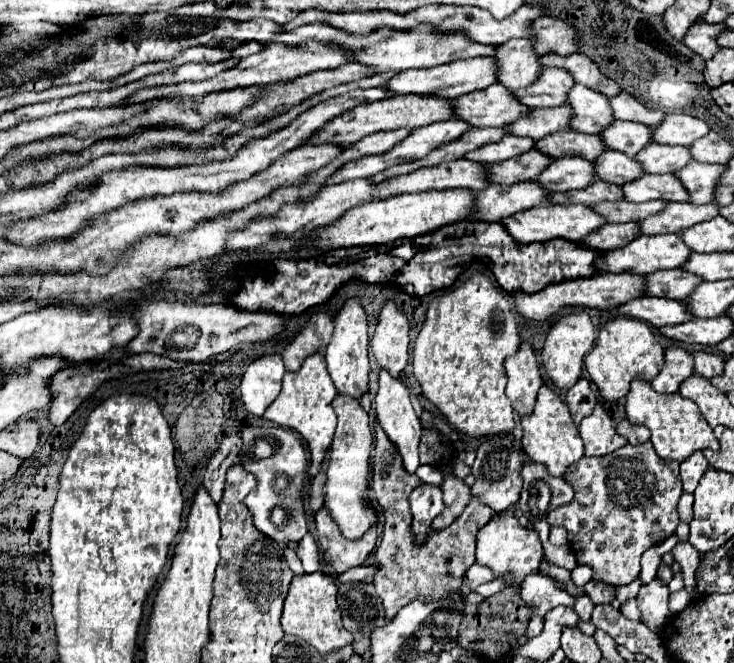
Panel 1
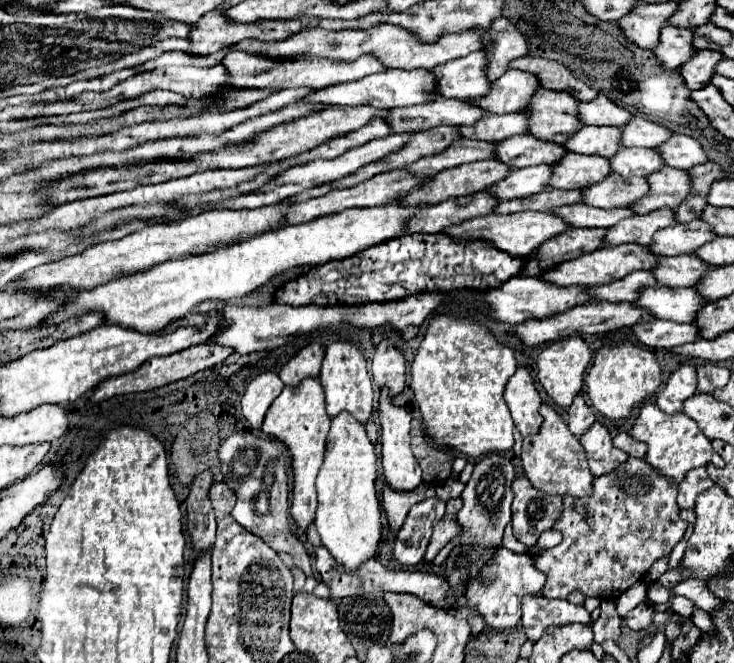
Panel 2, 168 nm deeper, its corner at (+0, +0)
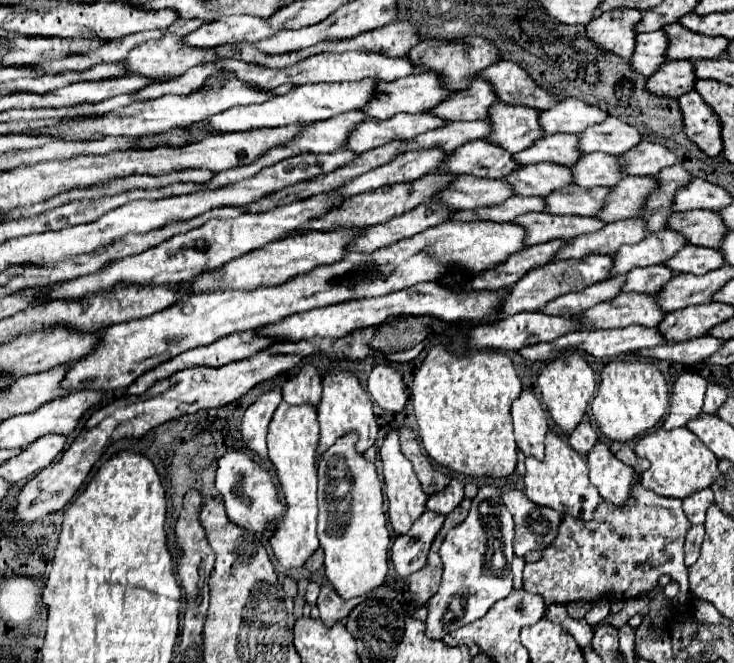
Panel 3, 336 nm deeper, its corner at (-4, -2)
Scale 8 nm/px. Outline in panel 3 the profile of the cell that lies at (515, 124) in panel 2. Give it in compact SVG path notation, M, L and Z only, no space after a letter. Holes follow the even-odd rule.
M460 121L460 123L446 123L440 129L426 131L418 135L414 141L408 141L408 151L416 149L430 149L440 147L444 151L454 151L460 145L466 145L474 139L484 139L492 131L490 121Z

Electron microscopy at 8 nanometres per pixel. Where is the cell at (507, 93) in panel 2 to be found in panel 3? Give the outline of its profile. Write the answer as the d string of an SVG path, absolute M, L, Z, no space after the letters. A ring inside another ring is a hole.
M478 79L466 91L452 93L444 103L432 109L432 115L448 121L488 119L492 103L498 103L498 95L494 95L494 89L490 89L488 81Z

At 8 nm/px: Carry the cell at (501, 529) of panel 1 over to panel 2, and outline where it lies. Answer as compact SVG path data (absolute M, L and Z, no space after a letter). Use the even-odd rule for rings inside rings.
M504 547L502 551L498 551L494 559L494 567L486 567L486 579L494 579L494 583L490 583L490 587L470 587L470 591L466 591L464 607L476 611L484 619L486 627L496 631L518 627L522 599L526 595L540 595L546 583L546 577L538 569L534 569L532 555L526 555L526 553L516 555Z

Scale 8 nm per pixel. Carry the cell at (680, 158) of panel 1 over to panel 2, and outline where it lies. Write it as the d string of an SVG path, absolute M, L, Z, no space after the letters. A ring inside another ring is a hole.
M618 149L616 155L612 155L610 159L610 171L622 177L646 177L650 175L650 171L658 171L662 169L662 159L658 159L658 151L656 149Z

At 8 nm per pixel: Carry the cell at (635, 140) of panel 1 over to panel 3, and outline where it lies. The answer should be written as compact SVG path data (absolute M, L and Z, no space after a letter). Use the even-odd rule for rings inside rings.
M556 133L556 135L546 135L540 141L536 141L530 149L524 149L514 155L514 159L520 165L530 165L530 163L558 163L558 165L574 165L582 153L578 153L578 135L570 133Z

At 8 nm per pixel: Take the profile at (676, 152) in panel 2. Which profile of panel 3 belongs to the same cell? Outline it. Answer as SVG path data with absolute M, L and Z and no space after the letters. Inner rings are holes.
M642 141L634 149L620 155L628 175L656 175L664 167L680 163L680 159L664 145Z

